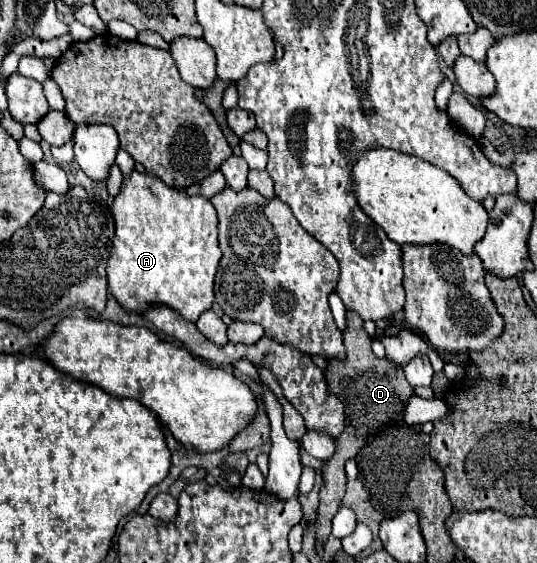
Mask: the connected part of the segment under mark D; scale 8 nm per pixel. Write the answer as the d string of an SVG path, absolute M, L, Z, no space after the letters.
M348 310L348 328L344 332L346 360L328 362L328 374L326 374L330 394L334 394L346 408L346 428L338 438L334 438L336 452L332 458L324 462L324 468L322 468L324 482L320 488L320 508L318 508L318 518L314 524L314 534L318 540L326 540L330 536L330 522L342 504L342 496L346 490L344 464L358 454L358 450L364 446L372 430L376 430L378 426L386 422L402 420L404 404L414 394L414 388L406 382L402 370L394 368L388 360L376 358L370 344L372 340L368 332L364 330L364 320L352 310Z

